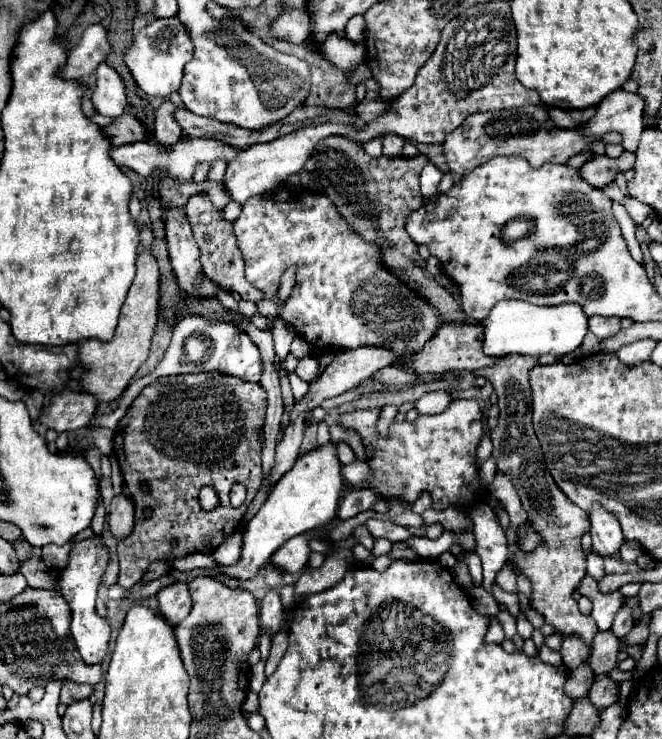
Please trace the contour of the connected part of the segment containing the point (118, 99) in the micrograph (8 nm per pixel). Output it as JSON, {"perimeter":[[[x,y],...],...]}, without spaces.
{"perimeter":[[[105,62],[97,68],[95,76],[97,76],[97,84],[93,88],[91,100],[97,108],[97,112],[103,116],[113,116],[113,118],[121,116],[123,108],[127,104],[125,80],[113,66],[109,66]]]}

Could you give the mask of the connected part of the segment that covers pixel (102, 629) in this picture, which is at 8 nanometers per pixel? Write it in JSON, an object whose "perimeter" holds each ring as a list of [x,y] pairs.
{"perimeter":[[[91,536],[87,540],[71,542],[69,562],[55,578],[55,588],[65,596],[65,600],[71,606],[71,636],[77,644],[79,654],[87,664],[97,664],[107,654],[109,624],[95,612],[97,588],[107,570],[107,564],[109,564],[109,548],[103,544],[103,536]]]}

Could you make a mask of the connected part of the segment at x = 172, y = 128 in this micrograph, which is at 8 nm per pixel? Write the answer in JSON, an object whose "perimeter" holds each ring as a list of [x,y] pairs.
{"perimeter":[[[165,100],[157,112],[155,112],[155,142],[159,144],[177,144],[183,136],[181,126],[177,126],[177,120],[173,120],[175,104]]]}

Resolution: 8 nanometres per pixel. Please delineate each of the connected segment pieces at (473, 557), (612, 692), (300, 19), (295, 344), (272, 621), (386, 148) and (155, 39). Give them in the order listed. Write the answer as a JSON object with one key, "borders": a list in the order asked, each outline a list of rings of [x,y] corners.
{"borders":[[[[465,552],[465,564],[469,566],[475,586],[481,586],[481,558],[475,552]]],[[[599,674],[599,676],[595,676],[595,682],[589,690],[589,698],[595,706],[609,708],[611,704],[617,702],[617,690],[619,690],[619,684],[615,680],[611,680],[609,674]]],[[[293,10],[293,12],[283,12],[271,28],[275,38],[283,38],[289,40],[293,44],[301,44],[309,38],[309,14],[301,12],[301,10]]],[[[295,338],[295,340],[291,342],[291,354],[293,354],[297,360],[303,360],[303,358],[307,358],[307,356],[311,354],[311,346],[309,346],[303,338]]],[[[269,592],[263,600],[261,600],[261,610],[259,610],[259,624],[261,630],[269,632],[269,634],[277,634],[283,622],[283,606],[279,600],[277,592]]],[[[383,136],[383,156],[401,156],[406,140],[400,136]]],[[[173,18],[153,20],[145,26],[133,40],[131,48],[125,52],[125,62],[137,82],[137,86],[149,96],[169,96],[177,92],[183,80],[183,68],[193,58],[193,42],[185,32],[185,26]]]]}

